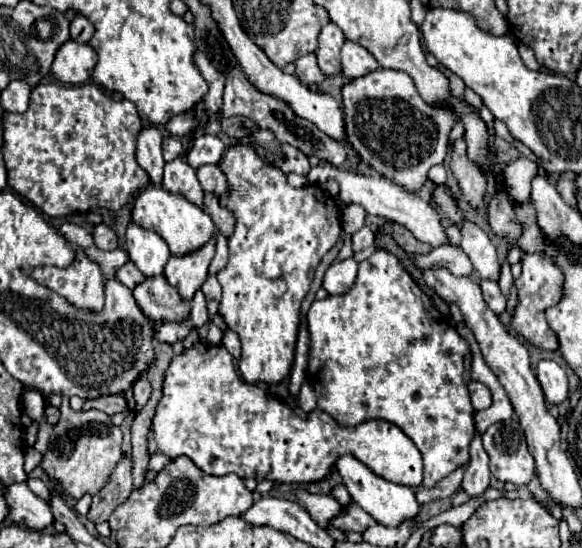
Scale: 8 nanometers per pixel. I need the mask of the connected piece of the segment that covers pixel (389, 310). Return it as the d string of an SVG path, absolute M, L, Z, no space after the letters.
M376 250L358 264L358 278L350 292L314 300L308 310L308 330L312 344L306 380L316 392L320 410L330 414L342 426L358 426L372 418L396 424L422 452L422 486L426 488L432 488L438 480L468 462L468 446L476 434L474 408L468 398L464 370L468 342L440 318L430 298L418 288L394 254Z

